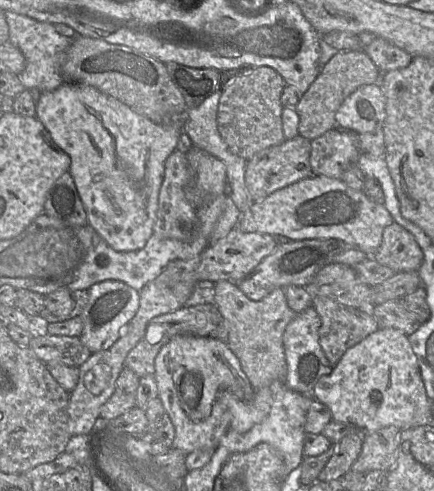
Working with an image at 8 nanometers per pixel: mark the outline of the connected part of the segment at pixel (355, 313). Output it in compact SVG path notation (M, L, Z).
M313 295L320 317L319 344L332 367L344 353L378 328L371 311L341 304L329 297Z

